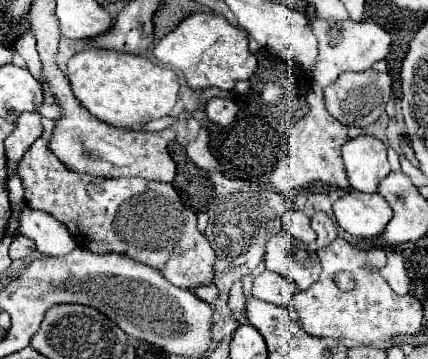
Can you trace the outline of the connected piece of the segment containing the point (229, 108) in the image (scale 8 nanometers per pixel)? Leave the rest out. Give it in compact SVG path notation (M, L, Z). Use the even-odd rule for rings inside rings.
M214 97L214 99L210 99L208 103L206 103L206 117L212 121L212 123L216 123L216 125L220 125L220 127L228 127L232 121L234 121L234 117L236 117L236 113L240 111L240 105L234 101L234 99L220 99L220 97Z

